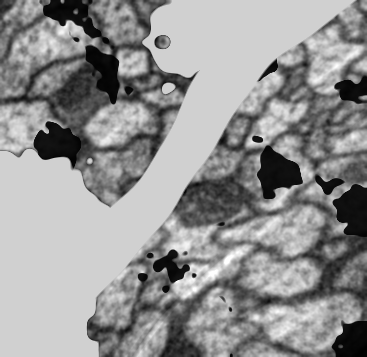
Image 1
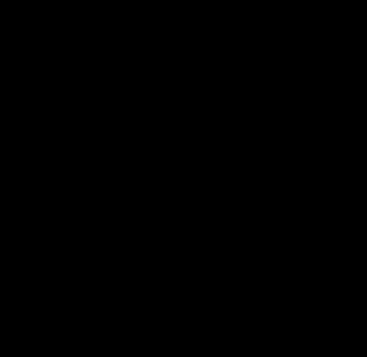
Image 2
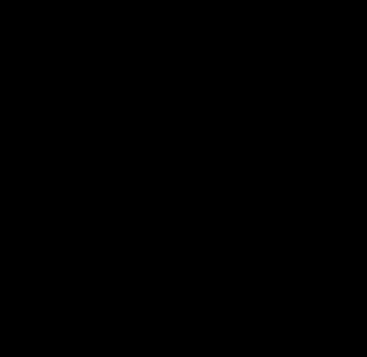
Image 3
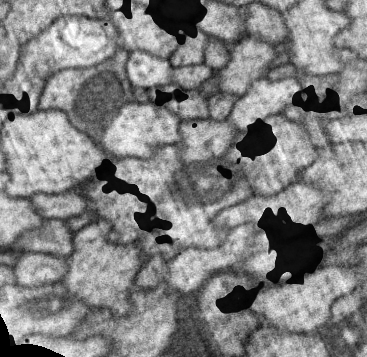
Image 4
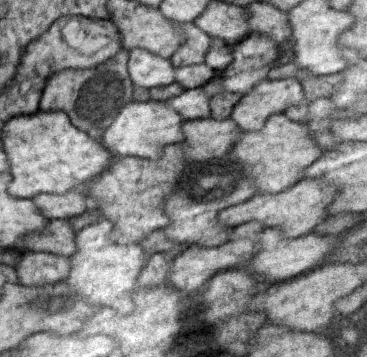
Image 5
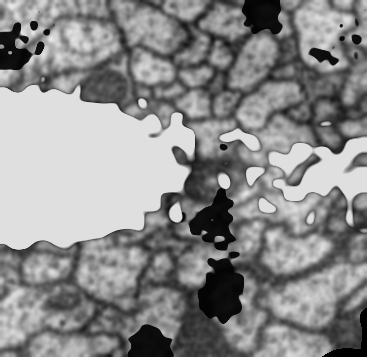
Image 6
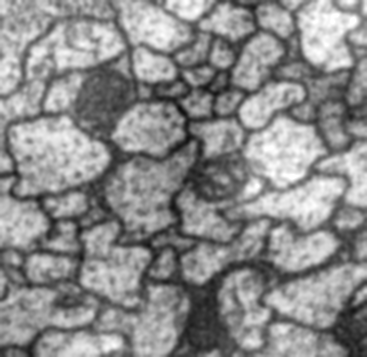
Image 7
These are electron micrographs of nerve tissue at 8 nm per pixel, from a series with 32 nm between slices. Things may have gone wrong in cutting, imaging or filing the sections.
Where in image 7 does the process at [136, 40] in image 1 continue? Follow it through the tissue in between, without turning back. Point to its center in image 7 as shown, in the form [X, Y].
[145, 24]

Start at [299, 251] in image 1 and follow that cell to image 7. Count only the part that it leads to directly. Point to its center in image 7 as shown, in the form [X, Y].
[312, 205]

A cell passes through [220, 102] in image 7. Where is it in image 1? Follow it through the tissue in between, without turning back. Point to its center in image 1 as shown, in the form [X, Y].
[237, 127]

